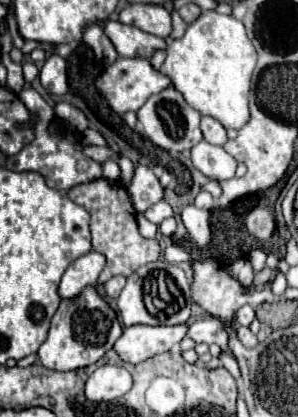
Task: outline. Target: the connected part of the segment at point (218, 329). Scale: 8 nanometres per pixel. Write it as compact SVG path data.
M202 318L190 324L188 328L188 336L194 342L206 342L206 344L218 344L222 348L224 354L230 354L228 350L228 332L224 328L224 324L218 318Z

